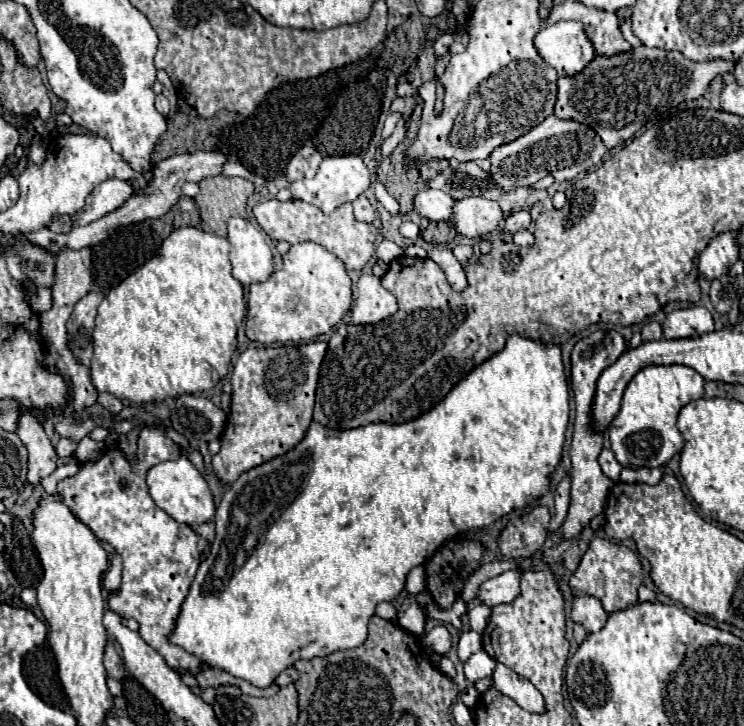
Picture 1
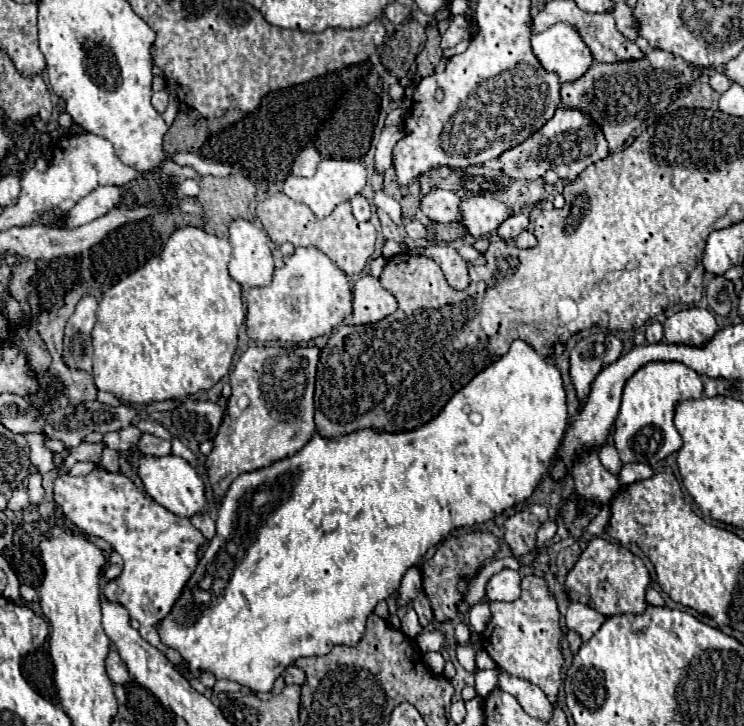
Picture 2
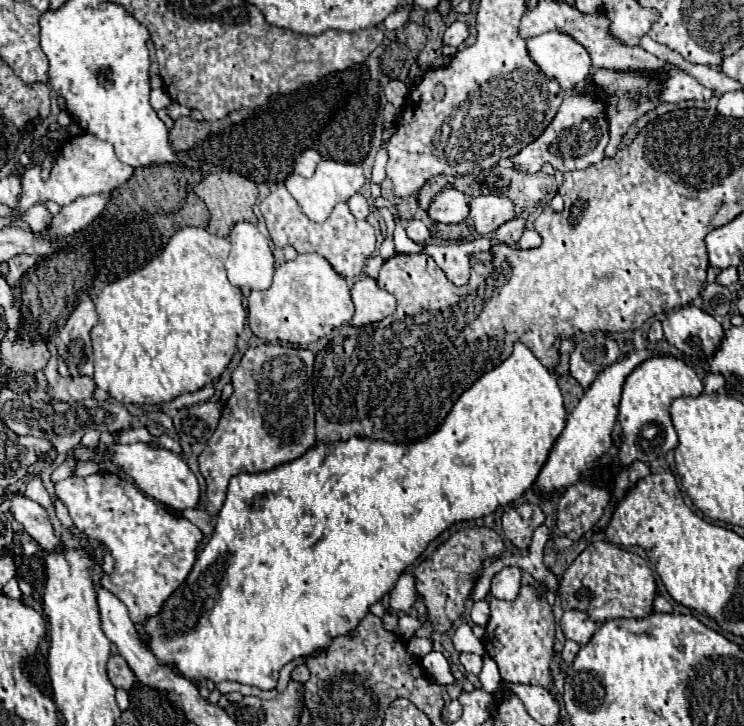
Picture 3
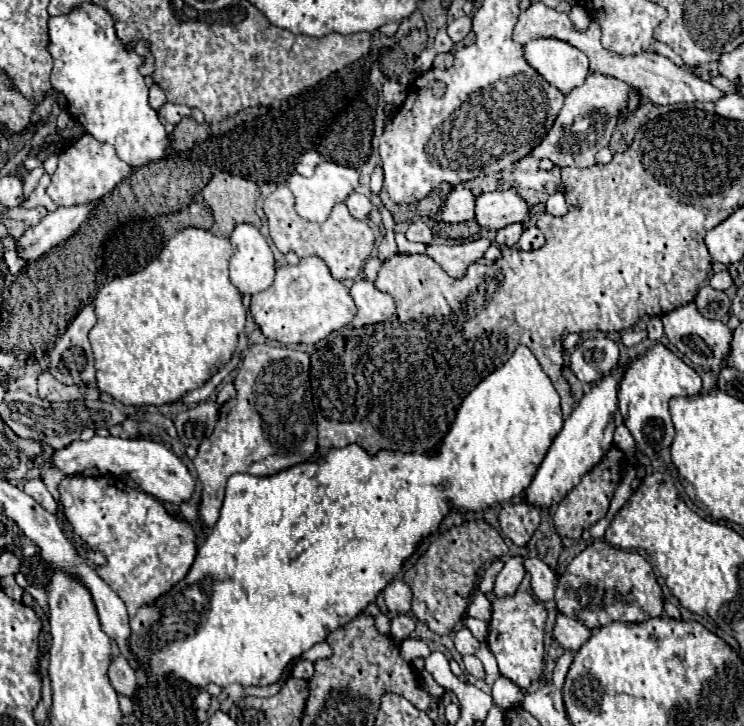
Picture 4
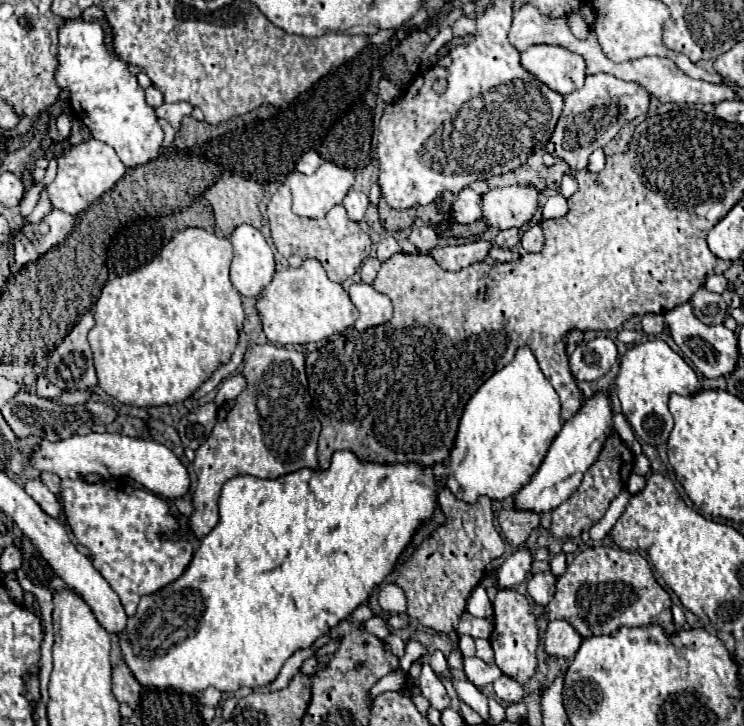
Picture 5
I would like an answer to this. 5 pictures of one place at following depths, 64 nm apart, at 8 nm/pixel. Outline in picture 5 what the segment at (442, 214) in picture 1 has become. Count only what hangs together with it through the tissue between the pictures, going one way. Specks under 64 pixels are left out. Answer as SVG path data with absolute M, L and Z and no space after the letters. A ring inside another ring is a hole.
M464 188L460 194L456 194L456 202L452 208L452 218L460 224L472 224L482 218L482 208L480 208L482 196L474 192L472 188Z

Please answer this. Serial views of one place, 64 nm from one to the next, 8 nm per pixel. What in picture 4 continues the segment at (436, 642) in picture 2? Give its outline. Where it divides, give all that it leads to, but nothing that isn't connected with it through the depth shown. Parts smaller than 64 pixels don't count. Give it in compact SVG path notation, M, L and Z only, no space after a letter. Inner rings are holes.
M408 638L408 640L404 640L402 646L400 646L400 654L402 654L404 660L408 660L408 664L410 664L410 662L414 662L416 658L426 658L426 656L430 654L430 648L428 648L428 644L422 642L422 640Z

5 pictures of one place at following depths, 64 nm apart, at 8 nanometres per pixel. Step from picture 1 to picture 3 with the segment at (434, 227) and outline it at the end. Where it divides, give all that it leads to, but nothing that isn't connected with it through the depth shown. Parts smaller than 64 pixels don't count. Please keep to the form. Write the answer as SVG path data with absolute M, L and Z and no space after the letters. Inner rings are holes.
M468 221L458 222L458 224L434 224L432 228L432 236L442 240L464 240L473 232L474 228Z

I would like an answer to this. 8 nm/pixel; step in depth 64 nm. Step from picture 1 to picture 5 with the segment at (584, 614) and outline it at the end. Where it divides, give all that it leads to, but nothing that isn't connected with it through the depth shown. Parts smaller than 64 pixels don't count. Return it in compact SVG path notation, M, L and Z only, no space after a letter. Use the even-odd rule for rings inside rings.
M554 620L548 622L546 636L544 636L544 652L548 658L566 658L570 660L582 644L580 634L566 622L566 620Z

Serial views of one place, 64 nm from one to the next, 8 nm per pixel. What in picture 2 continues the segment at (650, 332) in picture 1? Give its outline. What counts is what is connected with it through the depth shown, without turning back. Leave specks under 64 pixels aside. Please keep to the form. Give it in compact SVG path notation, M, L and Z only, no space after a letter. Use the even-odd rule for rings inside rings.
M652 322L652 324L646 328L646 340L648 340L650 344L662 342L662 324L660 324L660 322Z

